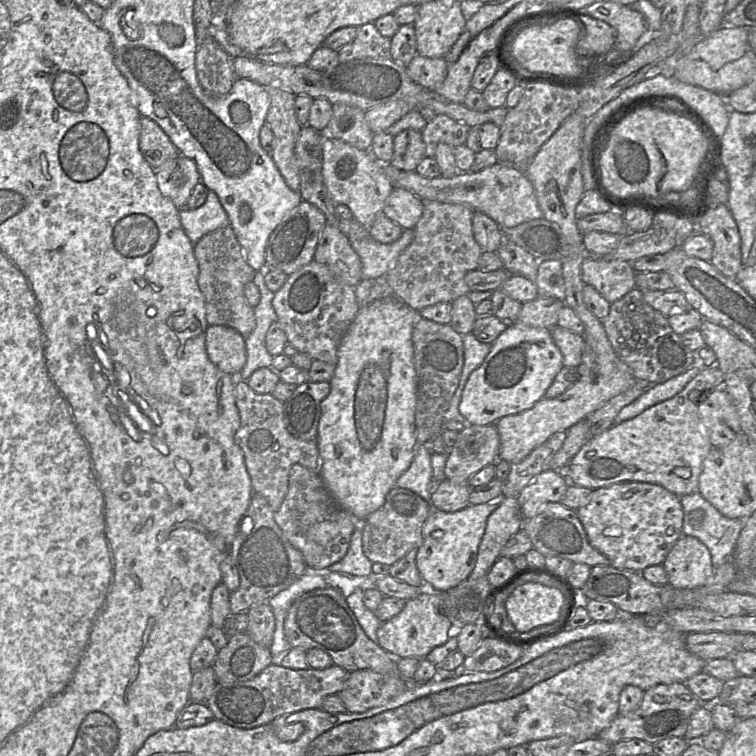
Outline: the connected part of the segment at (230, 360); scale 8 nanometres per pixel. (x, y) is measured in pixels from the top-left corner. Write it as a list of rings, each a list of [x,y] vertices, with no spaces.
[[[209,325],[205,339],[211,362],[224,373],[238,376],[246,362],[245,338],[224,325]]]

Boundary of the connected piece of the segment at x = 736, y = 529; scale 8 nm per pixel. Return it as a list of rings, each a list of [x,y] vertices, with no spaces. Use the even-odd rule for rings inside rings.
[[[699,491],[680,497],[683,509],[682,534],[699,539],[709,550],[714,570],[732,559],[744,519],[730,519],[722,515]]]

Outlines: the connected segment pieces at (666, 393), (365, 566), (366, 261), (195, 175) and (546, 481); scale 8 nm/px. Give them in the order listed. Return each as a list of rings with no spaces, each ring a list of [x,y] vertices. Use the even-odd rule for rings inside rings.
[[[695,362],[695,364],[686,372],[672,377],[663,383],[651,385],[635,401],[620,410],[615,417],[614,424],[619,424],[623,421],[632,419],[646,409],[674,397],[700,373],[701,368],[702,364]]]
[[[360,523],[352,533],[346,555],[340,561],[329,566],[327,570],[355,576],[373,577],[373,562],[363,552],[362,533],[362,523]]]
[[[412,228],[403,229],[401,237],[391,243],[380,243],[372,238],[369,240],[349,238],[362,262],[362,279],[384,277],[412,242],[413,237]]]
[[[179,154],[156,170],[156,179],[161,193],[173,204],[183,209],[201,175],[194,160]]]
[[[546,469],[538,474],[517,495],[523,518],[536,516],[549,502],[561,502],[569,485],[568,479],[557,470]]]

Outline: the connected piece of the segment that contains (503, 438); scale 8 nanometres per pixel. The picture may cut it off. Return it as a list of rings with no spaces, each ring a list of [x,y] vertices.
[[[582,255],[560,259],[565,286],[564,303],[581,319],[585,326],[585,340],[592,346],[598,367],[598,373],[579,376],[578,380],[562,394],[553,398],[542,398],[533,407],[523,412],[500,418],[495,426],[500,437],[499,459],[510,464],[522,461],[539,445],[558,431],[567,431],[580,420],[589,417],[607,401],[633,387],[637,383],[630,368],[617,356],[607,336],[603,322],[592,314],[583,301],[581,278]]]

